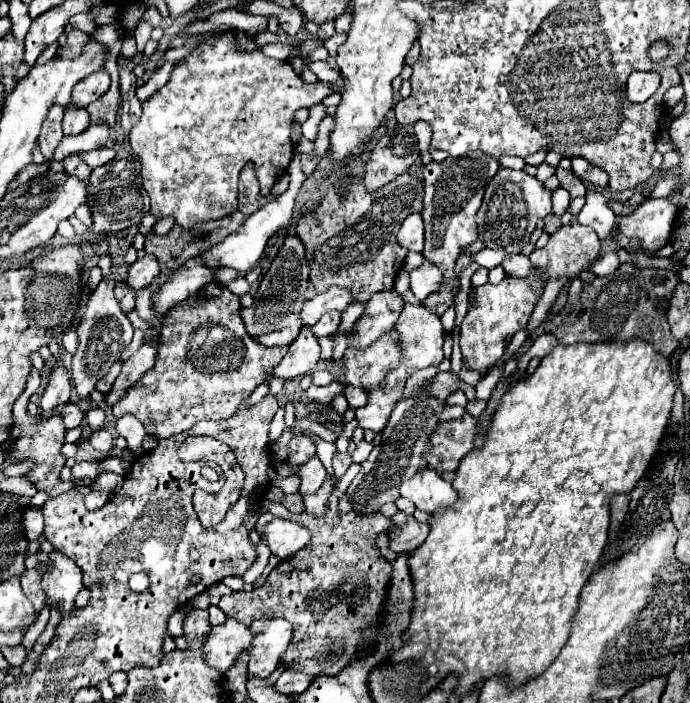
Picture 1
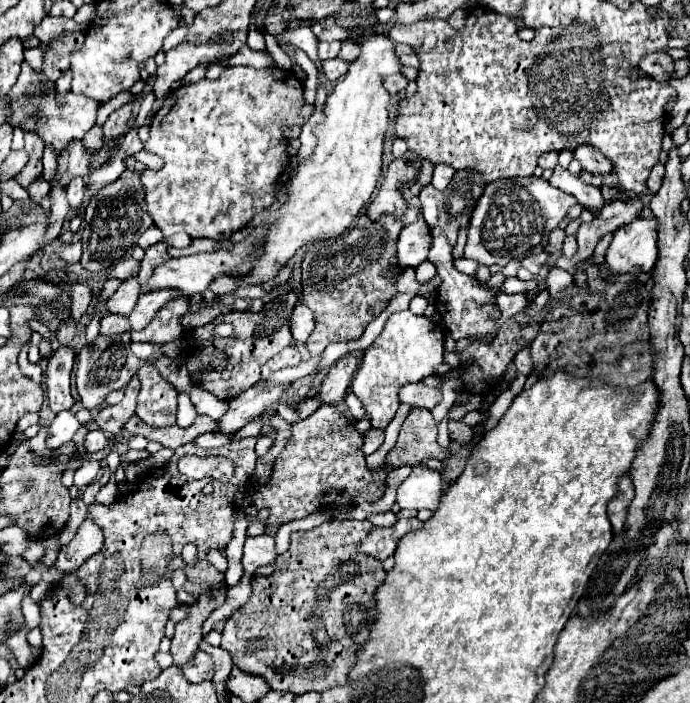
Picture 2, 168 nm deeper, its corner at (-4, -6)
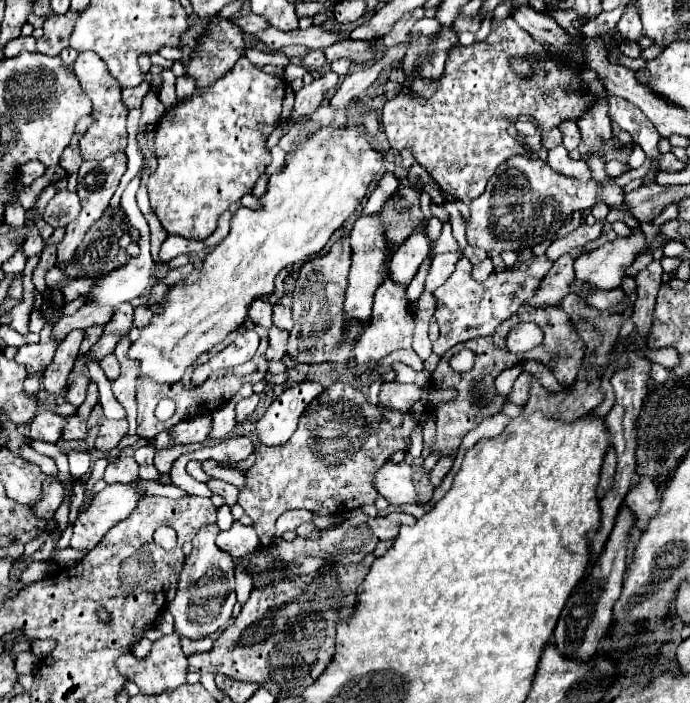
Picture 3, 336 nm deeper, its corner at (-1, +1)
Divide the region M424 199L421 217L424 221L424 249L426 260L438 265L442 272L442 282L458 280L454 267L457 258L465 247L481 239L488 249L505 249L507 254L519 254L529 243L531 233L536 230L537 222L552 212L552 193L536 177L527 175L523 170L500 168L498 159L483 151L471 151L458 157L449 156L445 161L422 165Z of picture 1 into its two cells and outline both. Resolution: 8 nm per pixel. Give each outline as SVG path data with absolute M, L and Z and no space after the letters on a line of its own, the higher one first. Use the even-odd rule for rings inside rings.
M471 151L458 157L449 156L445 161L422 165L424 199L421 217L424 221L424 249L426 260L438 265L442 272L442 282L458 280L454 267L465 247L479 239L476 215L482 205L484 191L490 179L500 168L498 159L483 151Z
M499 168L484 191L476 222L479 239L488 249L505 249L507 254L519 254L529 243L537 222L552 212L552 193L536 177L523 170Z

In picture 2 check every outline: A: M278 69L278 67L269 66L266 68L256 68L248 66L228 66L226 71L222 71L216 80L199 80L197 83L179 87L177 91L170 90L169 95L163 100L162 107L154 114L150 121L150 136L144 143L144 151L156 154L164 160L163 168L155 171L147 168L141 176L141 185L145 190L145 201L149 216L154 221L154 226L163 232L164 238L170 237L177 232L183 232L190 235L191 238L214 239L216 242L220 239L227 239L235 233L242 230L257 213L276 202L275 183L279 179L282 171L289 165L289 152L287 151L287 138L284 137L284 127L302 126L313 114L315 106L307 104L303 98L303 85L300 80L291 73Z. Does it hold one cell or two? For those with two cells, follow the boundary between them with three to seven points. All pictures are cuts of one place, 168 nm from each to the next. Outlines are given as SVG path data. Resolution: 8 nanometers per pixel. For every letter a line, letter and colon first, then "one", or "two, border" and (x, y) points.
A: one

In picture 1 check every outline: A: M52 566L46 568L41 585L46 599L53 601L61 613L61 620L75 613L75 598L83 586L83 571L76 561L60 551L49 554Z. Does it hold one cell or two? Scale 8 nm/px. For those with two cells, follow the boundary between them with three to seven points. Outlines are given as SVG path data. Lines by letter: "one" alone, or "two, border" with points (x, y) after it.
A: one

